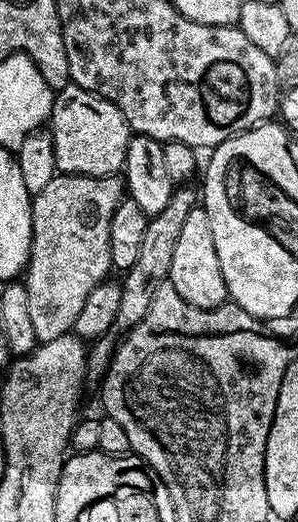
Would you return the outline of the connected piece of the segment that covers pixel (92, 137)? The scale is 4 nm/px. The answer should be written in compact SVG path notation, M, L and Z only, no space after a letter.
M67 85L54 96L52 113L48 120L50 140L56 149L56 165L64 175L118 175L126 166L126 154L132 138L132 132L124 113L104 97L91 91L85 91L73 85Z

